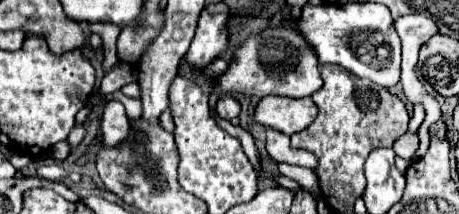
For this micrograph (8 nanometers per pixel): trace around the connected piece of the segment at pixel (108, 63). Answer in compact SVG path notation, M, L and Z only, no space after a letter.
M98 21L88 24L88 29L98 33L104 41L104 61L102 61L102 69L104 71L110 71L116 63L118 63L118 57L116 57L116 39L118 39L118 25L110 25L108 21Z

